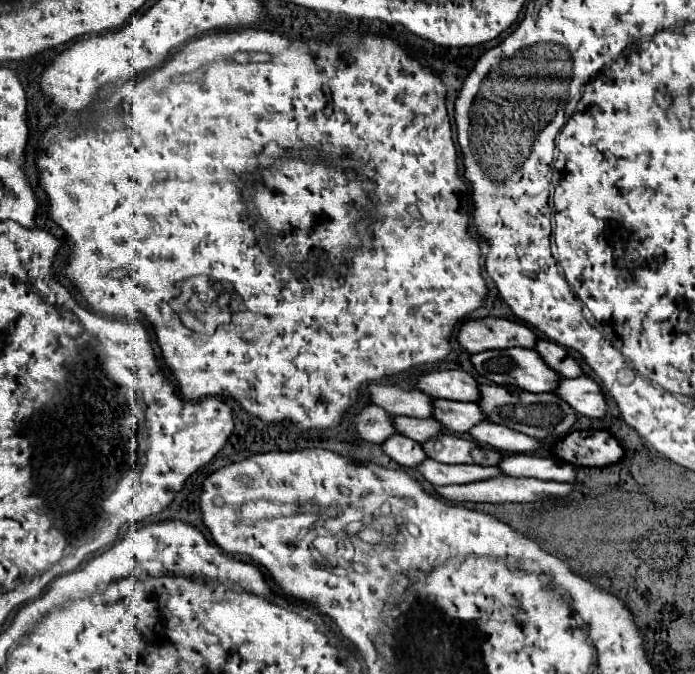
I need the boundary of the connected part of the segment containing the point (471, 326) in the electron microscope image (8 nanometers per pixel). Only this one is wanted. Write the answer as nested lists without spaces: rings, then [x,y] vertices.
[[[484,317],[464,321],[458,331],[460,345],[470,353],[484,353],[490,349],[510,349],[510,347],[536,347],[536,333],[518,321]]]

